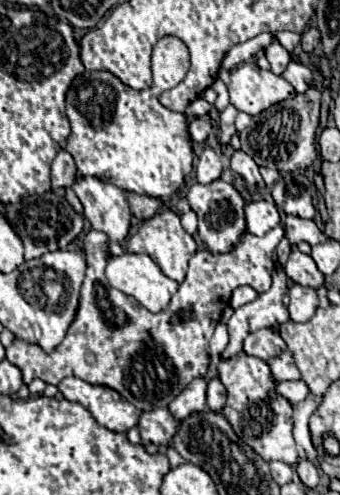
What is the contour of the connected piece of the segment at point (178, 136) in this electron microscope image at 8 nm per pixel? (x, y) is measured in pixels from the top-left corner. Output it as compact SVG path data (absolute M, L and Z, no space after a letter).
M85 71L77 75L67 91L67 117L71 121L71 135L67 151L75 157L77 175L93 175L109 181L125 191L147 195L155 199L169 199L193 169L193 147L187 133L187 119L183 113L165 109L151 89L137 91L123 85L107 71Z

